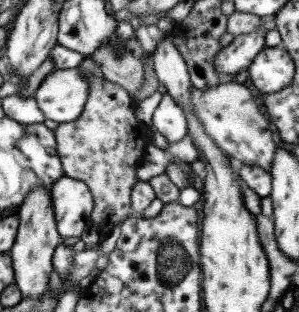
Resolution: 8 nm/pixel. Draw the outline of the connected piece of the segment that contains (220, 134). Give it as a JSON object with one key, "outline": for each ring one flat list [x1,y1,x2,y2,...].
{"outline":[[228,79,214,87,198,90,190,87,190,107,202,123,205,134,220,148,235,165,256,165,270,170,276,146,272,140,272,123,262,114,259,100,244,85]]}

